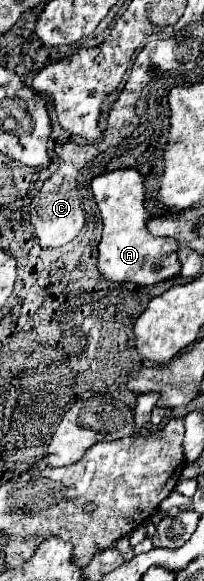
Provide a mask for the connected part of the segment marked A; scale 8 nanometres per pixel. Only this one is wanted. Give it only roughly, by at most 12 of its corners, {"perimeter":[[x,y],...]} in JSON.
{"perimeter":[[143,178],[91,180],[103,218],[97,270],[151,286],[179,272],[177,242],[149,234]]}

